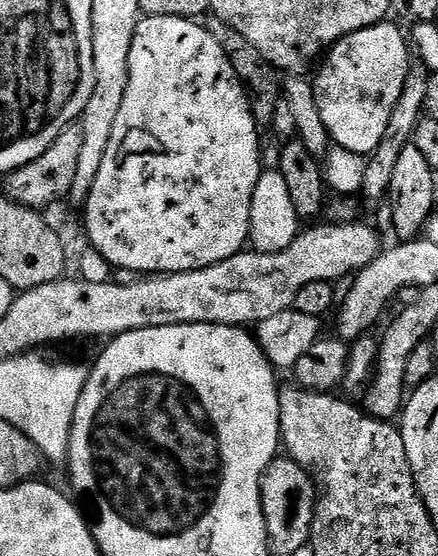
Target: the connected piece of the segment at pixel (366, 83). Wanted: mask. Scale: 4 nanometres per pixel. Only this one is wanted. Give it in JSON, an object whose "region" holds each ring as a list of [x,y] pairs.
{"region":[[[385,20],[376,26],[347,34],[341,42],[337,42],[331,50],[327,51],[326,57],[315,71],[317,74],[312,87],[318,104],[318,112],[322,112],[322,124],[326,124],[328,137],[336,146],[371,156],[378,148],[378,144],[382,144],[382,136],[386,136],[390,116],[402,96],[406,76],[414,65],[413,59],[408,59],[408,50],[410,54],[410,42],[405,31],[403,34],[392,20]]]}

